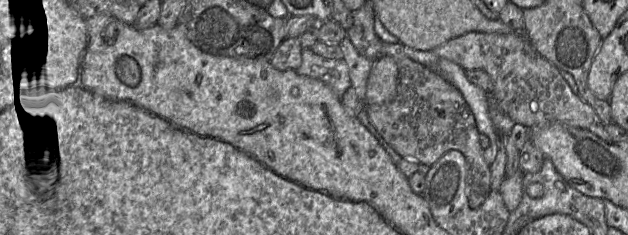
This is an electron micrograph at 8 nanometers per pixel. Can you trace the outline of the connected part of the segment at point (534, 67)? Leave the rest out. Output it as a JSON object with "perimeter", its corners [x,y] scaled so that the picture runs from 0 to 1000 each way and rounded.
{"perimeter":[[[747,136],[709,179],[688,217],[699,243],[729,272],[740,302],[772,302],[785,357],[783,409],[801,481],[820,528],[830,528],[847,553],[881,523],[895,523],[935,553],[973,604],[963,528],[944,460],[912,396],[893,323],[892,298],[863,247],[833,140]]]}

